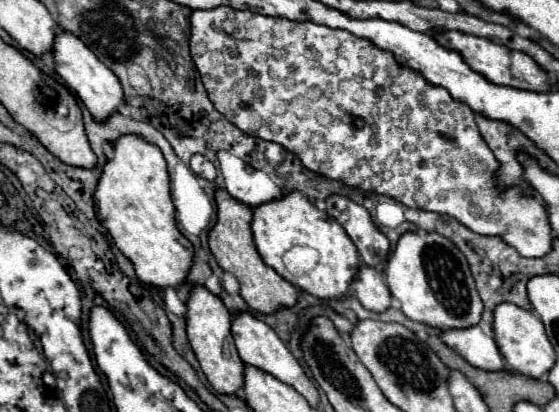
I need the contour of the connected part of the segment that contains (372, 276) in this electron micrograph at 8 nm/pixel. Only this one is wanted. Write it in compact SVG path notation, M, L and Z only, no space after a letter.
M365 264L359 266L359 270L351 282L351 290L367 310L383 312L391 306L389 288L385 284L383 274L371 266L365 266Z

